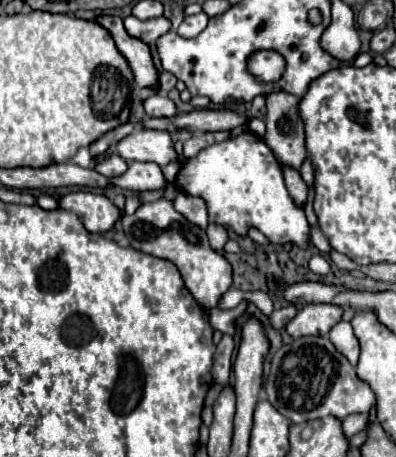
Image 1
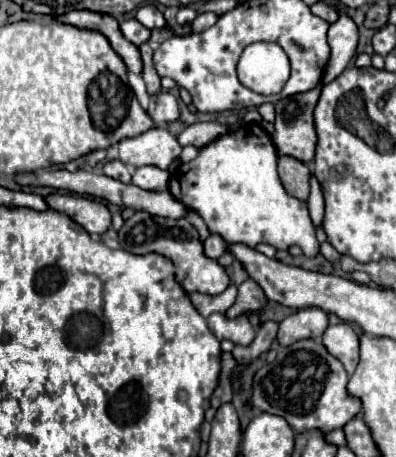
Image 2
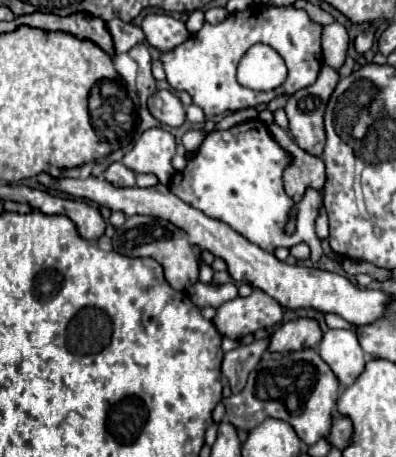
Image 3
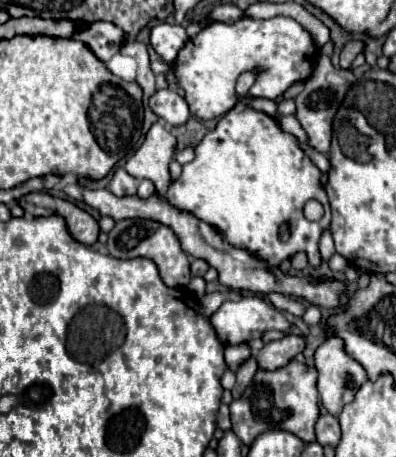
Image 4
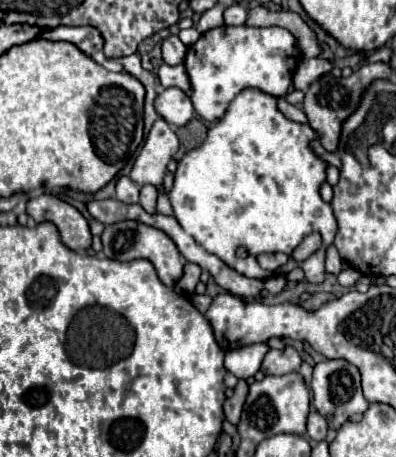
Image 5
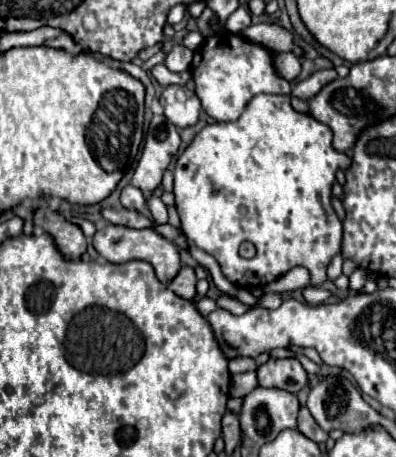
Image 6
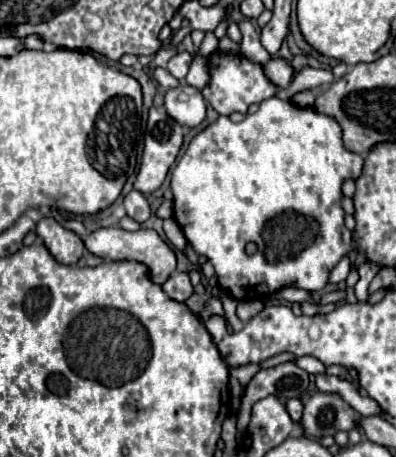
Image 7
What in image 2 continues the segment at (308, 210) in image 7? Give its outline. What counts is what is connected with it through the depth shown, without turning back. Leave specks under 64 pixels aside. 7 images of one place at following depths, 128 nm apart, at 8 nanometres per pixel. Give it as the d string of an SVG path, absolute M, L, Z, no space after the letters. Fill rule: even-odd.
M250 44L238 62L238 78L252 91L272 95L279 93L290 76L290 62L278 44ZM246 124L200 148L200 154L194 160L180 164L170 176L170 194L178 198L186 208L196 210L206 220L208 230L220 234L228 244L244 244L254 248L256 244L266 242L272 244L276 250L288 250L288 246L296 244L302 248L304 256L316 256L320 244L316 240L306 202L284 192L284 186L278 178L276 162L278 152L272 144L272 138L258 124Z

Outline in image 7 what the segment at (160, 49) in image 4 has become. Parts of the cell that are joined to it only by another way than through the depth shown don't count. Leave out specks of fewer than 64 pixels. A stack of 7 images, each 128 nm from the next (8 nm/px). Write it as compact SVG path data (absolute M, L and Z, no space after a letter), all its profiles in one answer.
M178 52L174 58L170 58L170 62L168 62L166 68L168 68L168 72L174 78L178 78L182 82L184 76L188 74L188 68L192 64L192 58L194 58L194 54L190 54L190 52Z

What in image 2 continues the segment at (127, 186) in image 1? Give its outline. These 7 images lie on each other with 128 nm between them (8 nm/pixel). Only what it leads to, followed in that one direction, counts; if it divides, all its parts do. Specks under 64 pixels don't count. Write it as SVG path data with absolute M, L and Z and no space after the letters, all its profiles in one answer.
M140 166L132 176L134 186L150 192L166 192L168 180L170 180L170 172L156 166Z

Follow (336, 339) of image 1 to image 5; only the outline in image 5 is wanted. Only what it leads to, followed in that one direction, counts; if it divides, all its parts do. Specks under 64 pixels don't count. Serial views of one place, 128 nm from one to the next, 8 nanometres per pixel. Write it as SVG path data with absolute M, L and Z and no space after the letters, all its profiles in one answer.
M322 360L314 366L314 378L312 378L312 396L316 410L328 420L328 426L338 430L346 420L360 420L362 412L368 408L368 400L362 394L360 384L360 372L354 364L348 364L348 360Z

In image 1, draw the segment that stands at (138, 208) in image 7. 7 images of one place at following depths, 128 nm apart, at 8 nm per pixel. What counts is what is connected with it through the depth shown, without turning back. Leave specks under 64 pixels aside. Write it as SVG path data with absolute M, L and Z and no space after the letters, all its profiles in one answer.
M110 154L110 156L106 156L104 160L100 160L98 164L96 164L96 172L100 172L100 174L104 174L106 178L112 178L112 176L122 176L124 172L126 172L126 162L118 156L118 154Z

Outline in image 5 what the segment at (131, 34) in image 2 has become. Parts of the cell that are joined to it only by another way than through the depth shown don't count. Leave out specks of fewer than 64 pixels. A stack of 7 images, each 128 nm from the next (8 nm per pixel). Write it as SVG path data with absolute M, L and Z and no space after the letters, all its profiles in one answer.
M60 26L60 28L46 28L40 38L46 40L66 40L76 44L84 54L94 54L104 48L104 38L96 28L92 26L80 26L80 28L70 28L70 26Z

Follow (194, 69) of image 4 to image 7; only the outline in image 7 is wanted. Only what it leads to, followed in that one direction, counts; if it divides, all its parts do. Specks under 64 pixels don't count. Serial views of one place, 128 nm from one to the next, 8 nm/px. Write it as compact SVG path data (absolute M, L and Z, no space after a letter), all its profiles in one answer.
M220 50L212 52L208 56L208 72L210 72L210 82L202 88L202 96L220 116L230 116L232 112L246 114L252 104L260 104L262 100L272 98L278 90L266 78L262 64L256 64L242 54L224 54Z

